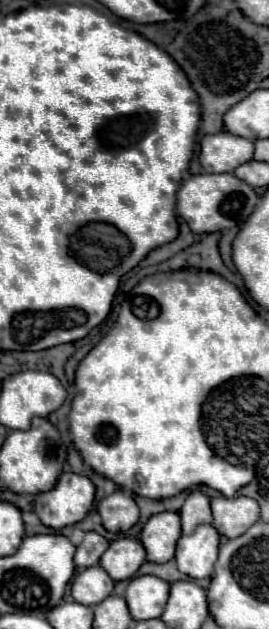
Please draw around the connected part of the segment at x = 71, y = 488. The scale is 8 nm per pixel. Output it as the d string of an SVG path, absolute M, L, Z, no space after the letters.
M64 472L52 490L34 496L32 508L44 526L62 530L64 526L84 520L94 502L94 492L96 486L90 478Z

